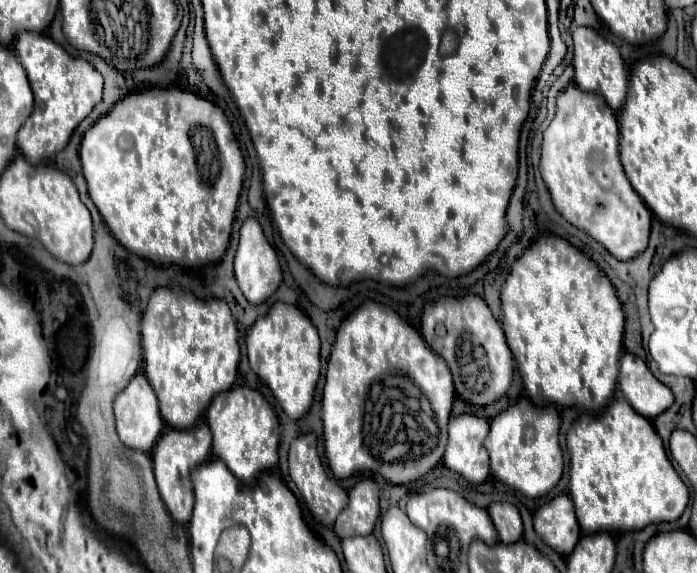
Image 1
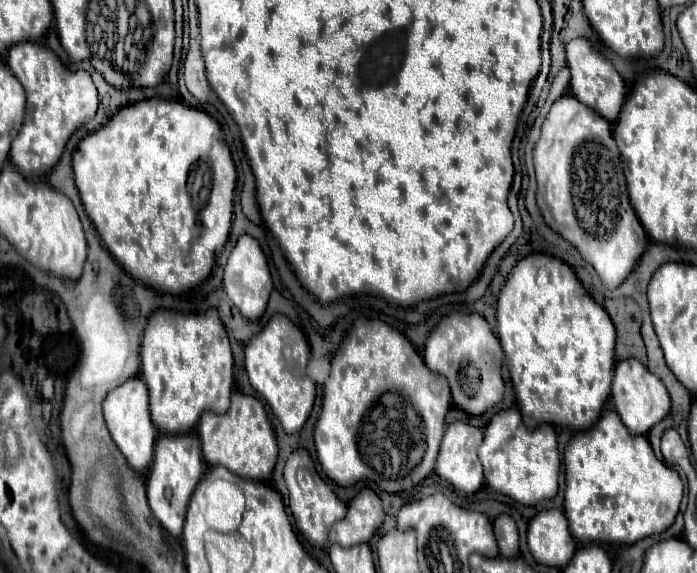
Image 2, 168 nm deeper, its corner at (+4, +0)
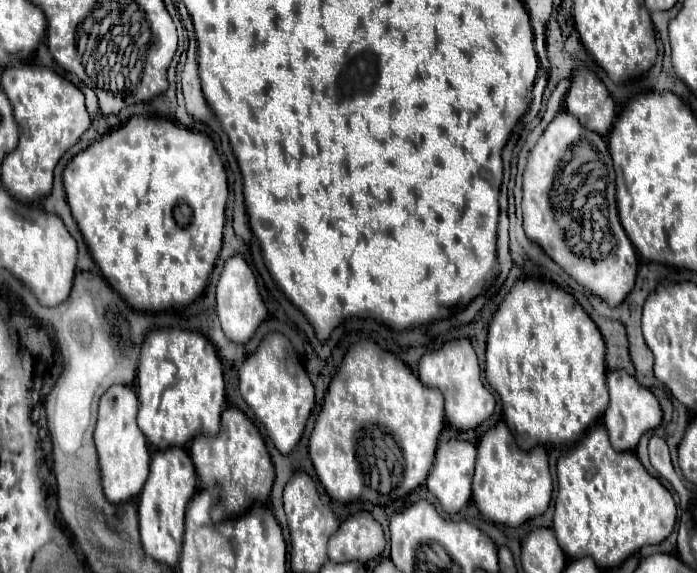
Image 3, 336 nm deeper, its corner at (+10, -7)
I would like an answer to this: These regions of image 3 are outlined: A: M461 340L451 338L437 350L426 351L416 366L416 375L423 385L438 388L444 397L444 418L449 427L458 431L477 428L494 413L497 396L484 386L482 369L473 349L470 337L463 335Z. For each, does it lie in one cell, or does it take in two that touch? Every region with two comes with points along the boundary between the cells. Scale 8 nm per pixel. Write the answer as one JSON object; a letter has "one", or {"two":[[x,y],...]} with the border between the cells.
{"A":"one"}

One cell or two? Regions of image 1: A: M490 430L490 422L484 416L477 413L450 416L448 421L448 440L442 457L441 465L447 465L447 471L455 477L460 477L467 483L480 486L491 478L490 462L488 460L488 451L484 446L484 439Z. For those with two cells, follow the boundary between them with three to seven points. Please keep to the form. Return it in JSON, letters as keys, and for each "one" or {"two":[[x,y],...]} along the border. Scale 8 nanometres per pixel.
{"A":"one"}

